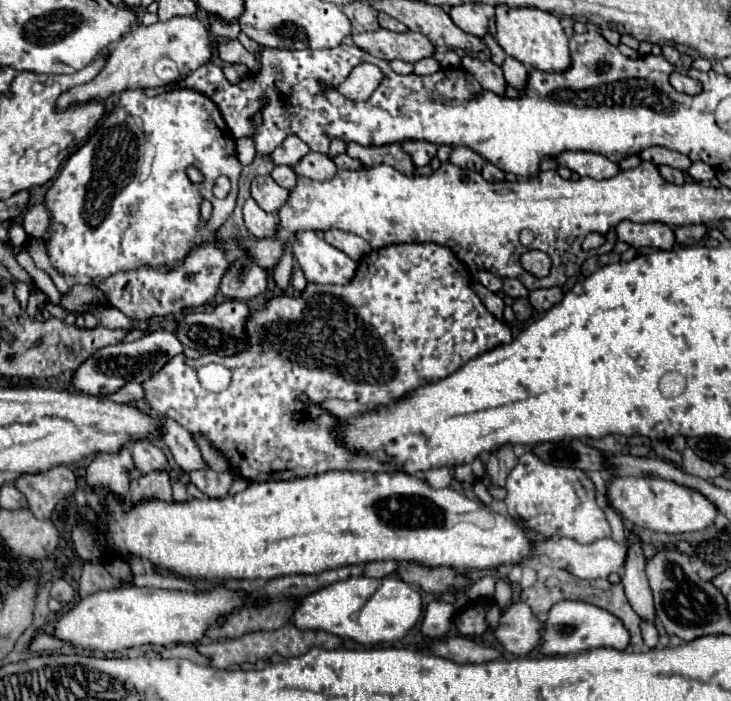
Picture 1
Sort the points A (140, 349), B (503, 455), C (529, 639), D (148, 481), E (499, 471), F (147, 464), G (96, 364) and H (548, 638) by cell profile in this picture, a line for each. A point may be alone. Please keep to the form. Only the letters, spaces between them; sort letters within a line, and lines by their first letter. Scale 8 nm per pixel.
A G
B E
C
D
F
H

